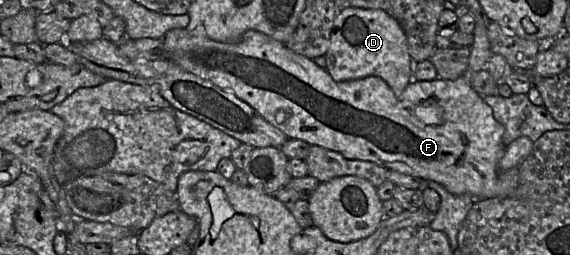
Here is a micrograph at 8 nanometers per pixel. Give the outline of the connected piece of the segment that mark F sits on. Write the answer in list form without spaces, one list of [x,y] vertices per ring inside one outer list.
[[[476,22],[473,35],[474,41],[470,47],[468,69],[463,76],[456,80],[444,80],[437,78],[432,81],[411,81],[404,89],[403,93],[398,97],[390,86],[383,79],[377,76],[368,76],[362,79],[336,82],[332,79],[326,69],[319,67],[312,59],[293,52],[288,49],[285,44],[255,30],[246,31],[240,39],[234,42],[218,42],[207,37],[195,37],[186,29],[178,28],[168,31],[162,40],[170,60],[184,70],[197,75],[202,79],[209,80],[225,91],[232,92],[237,98],[256,110],[264,119],[276,128],[280,129],[288,138],[303,140],[311,146],[321,146],[328,150],[338,152],[347,159],[370,161],[387,168],[388,170],[438,182],[445,187],[447,191],[454,195],[469,195],[477,200],[495,197],[511,197],[511,194],[517,189],[519,184],[519,166],[510,168],[506,171],[499,170],[498,163],[506,150],[506,145],[503,143],[505,128],[494,118],[492,108],[470,84],[470,79],[474,73],[487,69],[487,64],[493,54],[488,39],[488,23]]]

